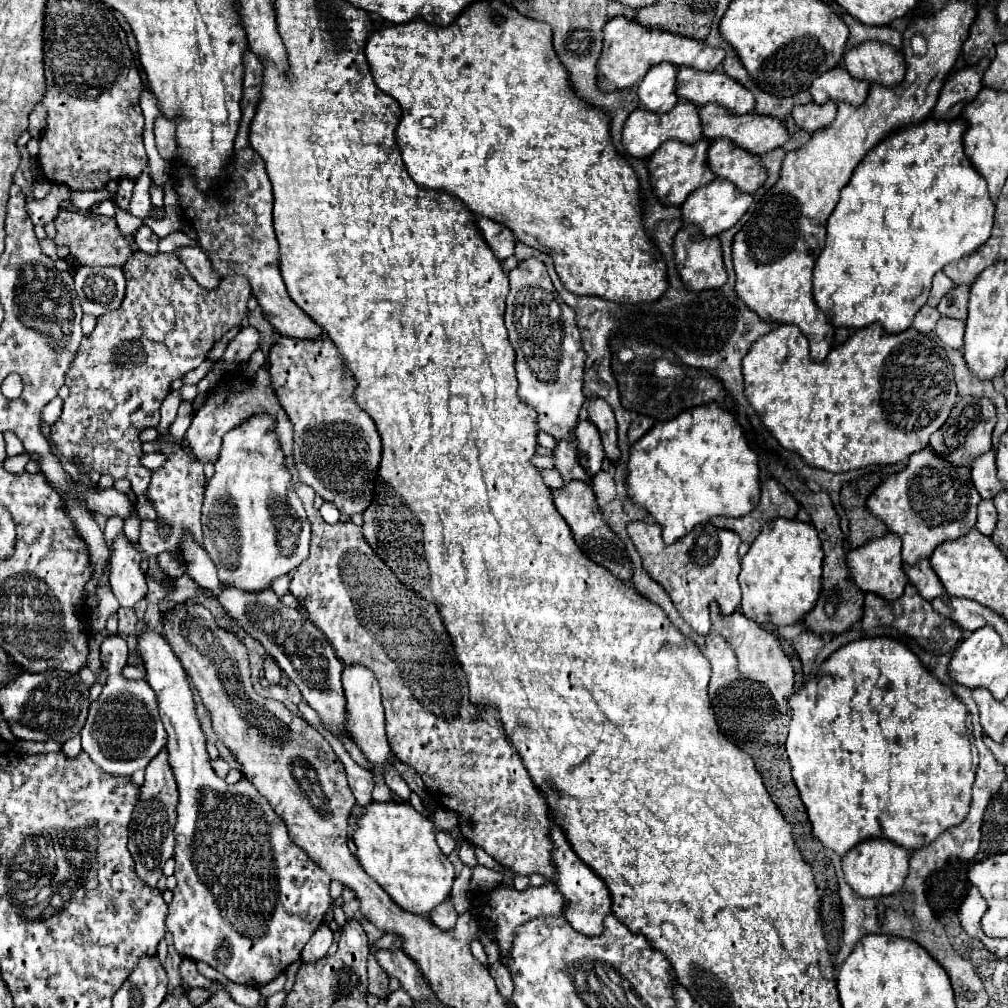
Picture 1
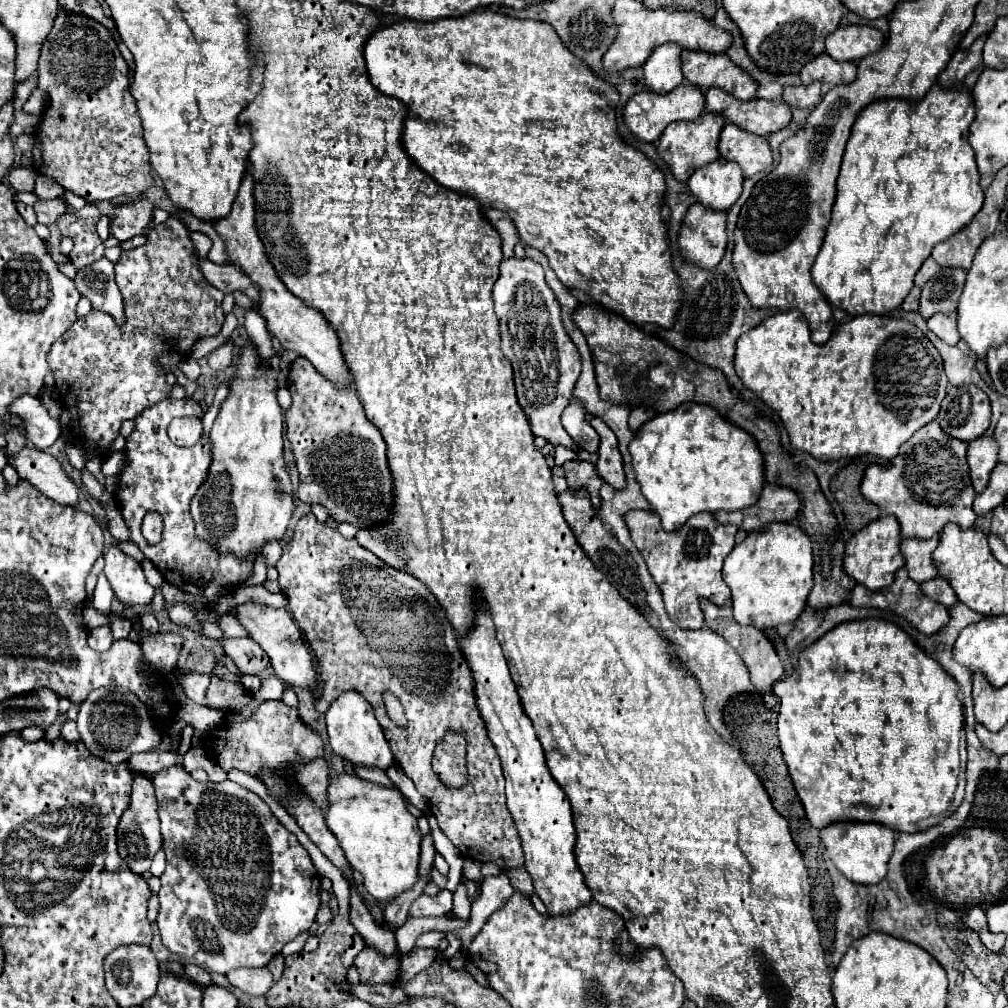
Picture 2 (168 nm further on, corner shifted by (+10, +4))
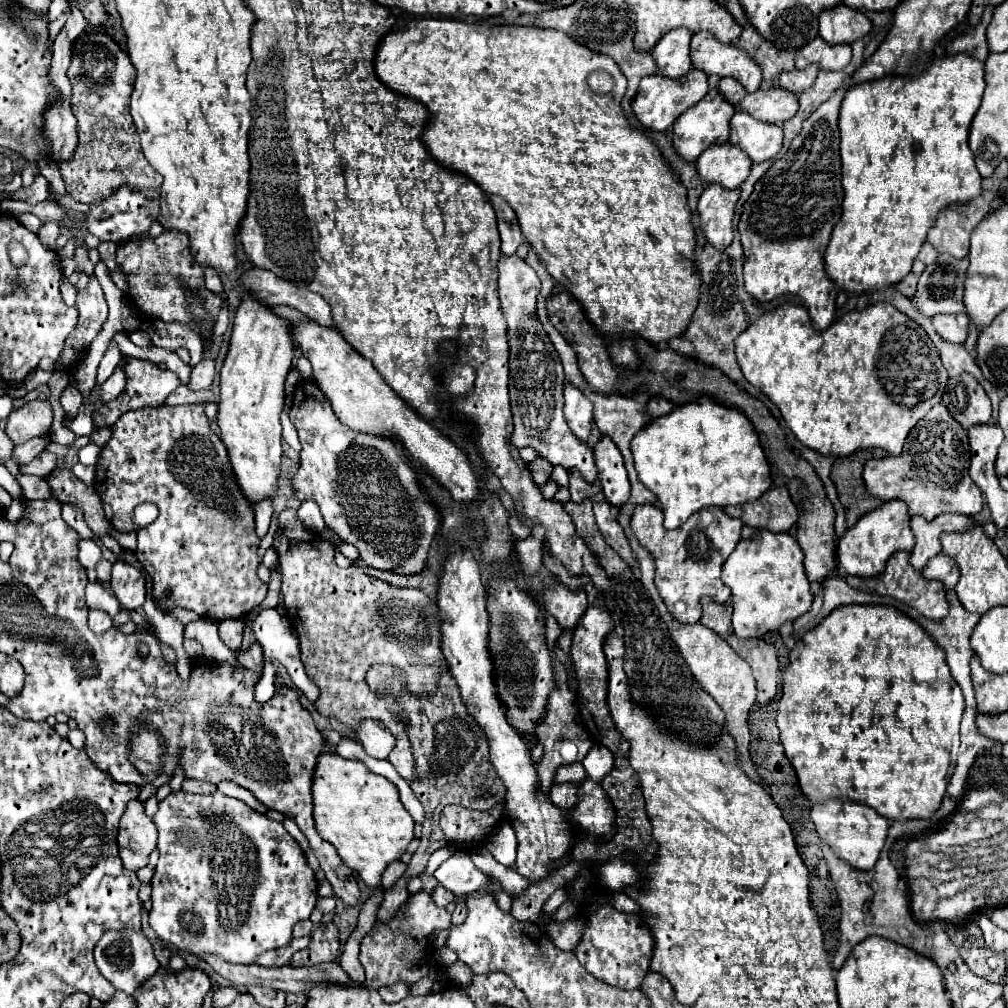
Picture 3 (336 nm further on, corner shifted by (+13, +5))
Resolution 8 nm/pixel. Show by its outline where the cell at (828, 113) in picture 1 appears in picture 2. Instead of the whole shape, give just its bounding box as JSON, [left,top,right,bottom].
[784,82,822,108]

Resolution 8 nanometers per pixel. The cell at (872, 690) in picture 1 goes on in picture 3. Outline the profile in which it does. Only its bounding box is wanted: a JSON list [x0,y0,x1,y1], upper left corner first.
[777,605,965,871]

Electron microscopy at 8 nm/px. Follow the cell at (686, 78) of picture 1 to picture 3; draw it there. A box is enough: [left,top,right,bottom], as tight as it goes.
[691,33,761,93]

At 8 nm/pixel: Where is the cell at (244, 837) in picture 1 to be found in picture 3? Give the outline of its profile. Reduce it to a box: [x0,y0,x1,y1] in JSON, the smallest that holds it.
[149,789,317,965]

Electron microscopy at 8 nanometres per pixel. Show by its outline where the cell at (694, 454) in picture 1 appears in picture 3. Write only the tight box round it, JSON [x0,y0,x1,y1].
[631,397,771,529]

